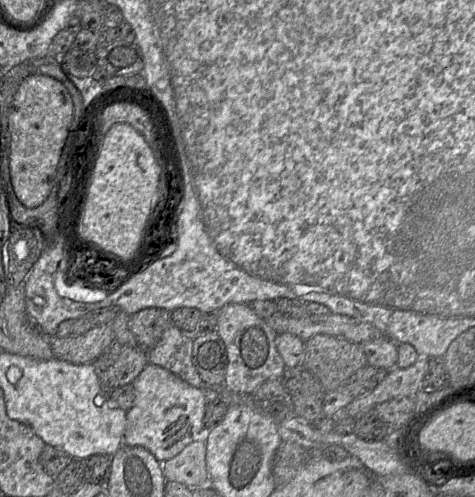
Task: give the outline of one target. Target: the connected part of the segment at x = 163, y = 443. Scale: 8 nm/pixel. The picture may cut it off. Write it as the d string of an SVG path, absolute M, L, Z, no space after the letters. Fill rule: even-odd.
M151 363L144 367L132 385L134 401L126 412L123 445L143 447L163 463L204 435L206 398L202 389L189 385L167 369Z

